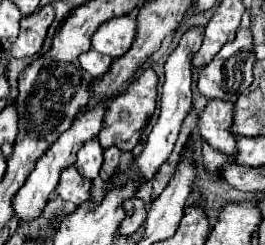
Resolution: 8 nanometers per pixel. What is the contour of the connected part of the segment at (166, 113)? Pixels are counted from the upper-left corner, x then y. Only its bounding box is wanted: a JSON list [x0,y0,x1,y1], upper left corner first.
[133,27,203,181]

